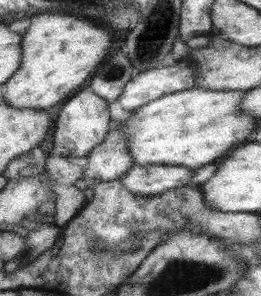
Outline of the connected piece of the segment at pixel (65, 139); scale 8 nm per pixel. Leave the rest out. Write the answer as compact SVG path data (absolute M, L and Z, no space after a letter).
M85 88L73 96L67 107L60 112L60 117L54 133L55 152L63 156L86 157L97 147L107 141L107 136L114 130L115 121L111 117L111 102L93 91Z

